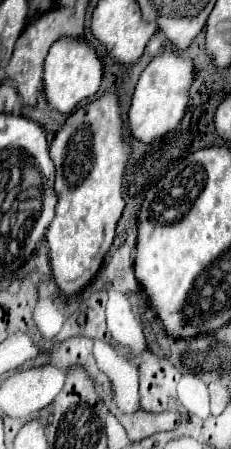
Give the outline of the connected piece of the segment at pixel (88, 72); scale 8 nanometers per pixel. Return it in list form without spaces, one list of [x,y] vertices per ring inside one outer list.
[[[62,38],[52,44],[44,64],[44,94],[50,108],[68,114],[78,102],[92,98],[102,82],[102,62],[82,38]]]

